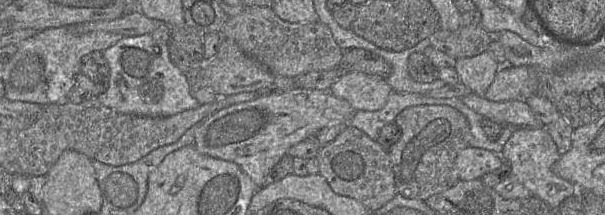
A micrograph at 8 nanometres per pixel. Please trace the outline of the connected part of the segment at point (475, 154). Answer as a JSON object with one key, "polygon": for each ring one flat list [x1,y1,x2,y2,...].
{"polygon":[[468,146,455,159,455,169,459,180,471,181,499,169,503,164,501,155,489,150]]}

